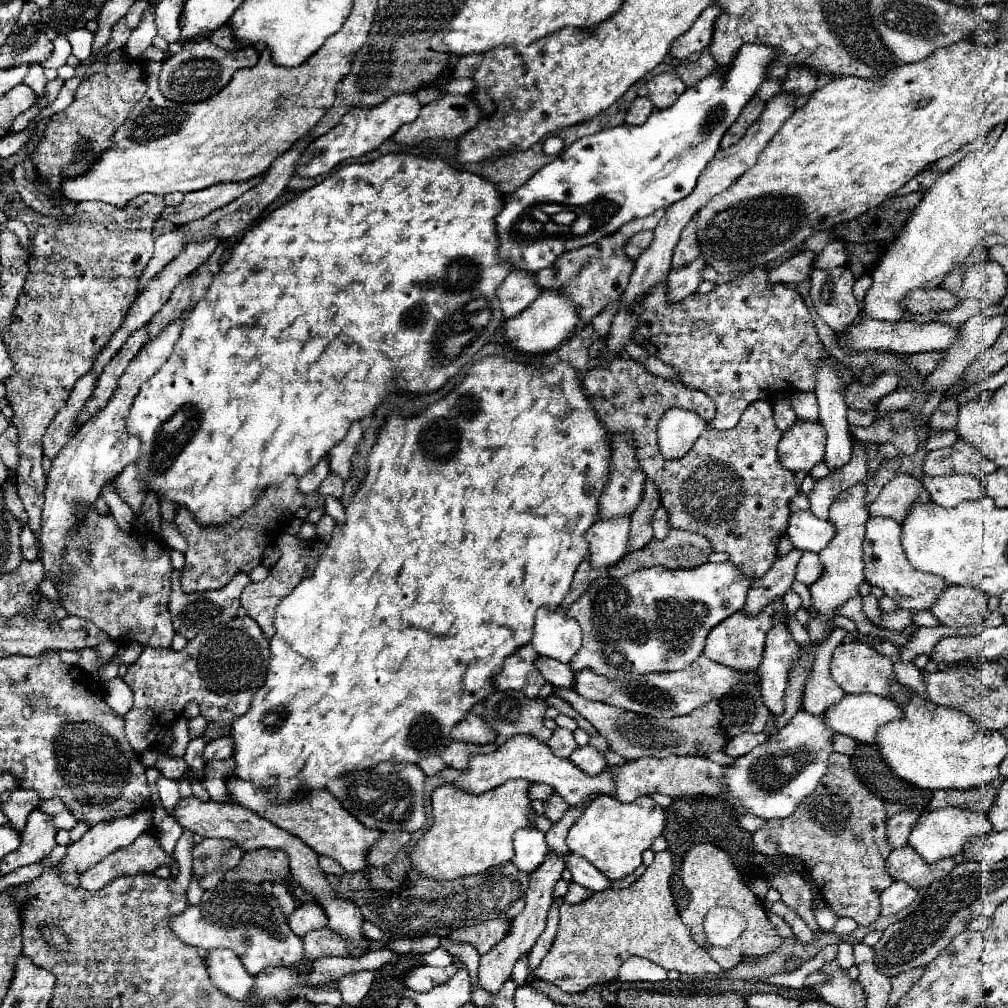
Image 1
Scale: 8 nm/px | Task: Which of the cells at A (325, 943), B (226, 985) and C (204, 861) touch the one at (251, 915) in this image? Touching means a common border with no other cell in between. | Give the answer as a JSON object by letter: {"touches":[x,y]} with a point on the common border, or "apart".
{"A":{"touches":[303,947]},"B":{"touches":[236,955]},"C":{"touches":[213,887]}}

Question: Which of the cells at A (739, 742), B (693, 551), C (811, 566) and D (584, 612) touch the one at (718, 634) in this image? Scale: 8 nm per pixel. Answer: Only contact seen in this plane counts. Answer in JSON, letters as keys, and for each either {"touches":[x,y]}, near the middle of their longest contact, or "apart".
{"A":"apart","B":"apart","C":"apart","D":{"touches":[713,627]}}

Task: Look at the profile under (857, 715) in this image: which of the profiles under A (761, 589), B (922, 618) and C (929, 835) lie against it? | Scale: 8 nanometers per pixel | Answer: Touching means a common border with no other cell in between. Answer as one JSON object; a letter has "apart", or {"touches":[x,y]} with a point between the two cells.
{"A":"apart","B":"apart","C":"apart"}

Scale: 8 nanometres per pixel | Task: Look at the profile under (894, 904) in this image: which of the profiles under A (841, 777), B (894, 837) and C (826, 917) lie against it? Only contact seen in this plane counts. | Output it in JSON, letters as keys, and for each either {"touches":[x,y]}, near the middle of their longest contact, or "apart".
{"A":{"touches":[880,894]},"B":"apart","C":"apart"}

